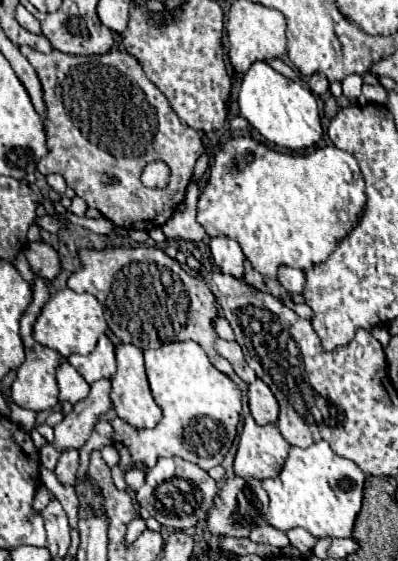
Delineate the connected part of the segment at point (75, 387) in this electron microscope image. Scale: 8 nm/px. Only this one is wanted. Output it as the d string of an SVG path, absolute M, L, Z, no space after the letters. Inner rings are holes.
M62 361L56 377L58 377L58 387L60 387L60 393L58 393L60 403L70 401L74 405L74 403L88 397L90 385L78 375L76 369L72 369L72 365L68 361Z

